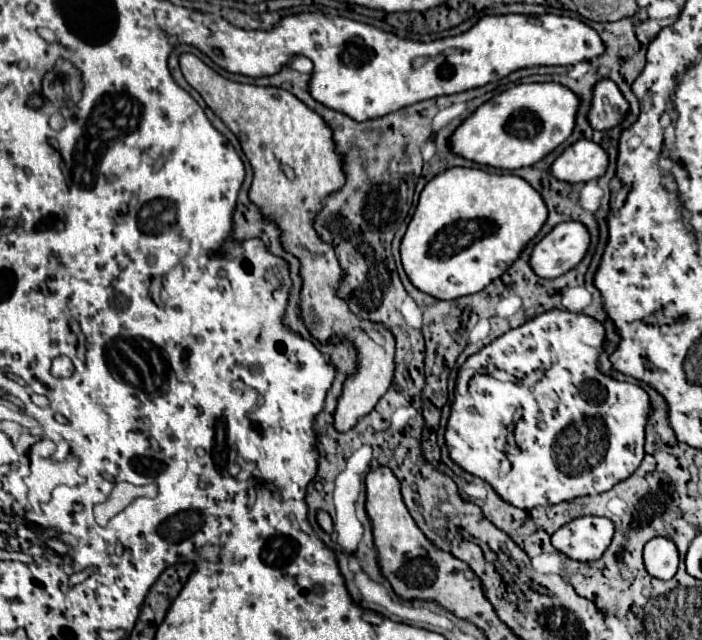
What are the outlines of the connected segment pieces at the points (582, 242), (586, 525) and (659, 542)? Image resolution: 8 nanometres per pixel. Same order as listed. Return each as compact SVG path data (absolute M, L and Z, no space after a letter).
M561 222L533 246L529 266L539 278L557 278L583 260L589 242L581 222Z
M583 516L561 526L551 544L557 552L577 562L593 562L603 556L613 538L613 522L599 516Z
M653 538L645 544L643 562L647 572L659 580L671 580L677 572L679 554L669 538Z

